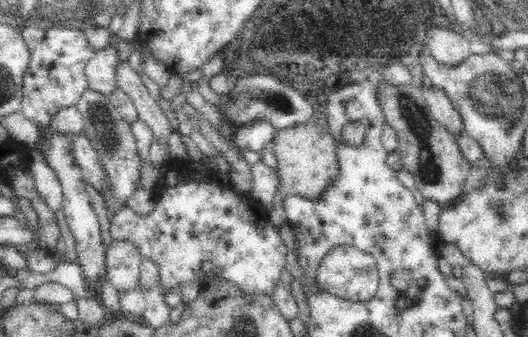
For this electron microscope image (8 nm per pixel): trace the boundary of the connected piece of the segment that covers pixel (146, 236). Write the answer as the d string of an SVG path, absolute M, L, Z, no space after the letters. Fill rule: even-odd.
M172 162L171 165L179 171L182 179L173 187L165 187L163 183L159 183L155 191L155 207L148 214L139 215L139 213L136 213L128 206L115 214L115 216L110 220L109 230L111 238L133 239L133 241L135 241L135 243L141 247L143 257L151 257L151 260L157 262L157 265L159 265L159 273L161 273L161 276L159 276L159 285L161 285L161 289L163 289L163 294L167 294L167 291L175 286L182 287L189 282L195 282L195 280L201 280L204 285L212 278L221 277L229 279L229 281L234 282L235 284L239 285L241 289L249 291L249 293L253 292L254 290L263 290L267 291L267 293L271 293L272 296L273 283L275 281L279 281L280 270L283 268L283 266L285 266L287 249L280 238L277 229L270 226L270 222L268 221L265 213L259 207L256 207L256 205L254 205L246 196L242 196L241 194L238 195L237 191L234 191L232 187L219 187L219 185L217 185L217 178L215 178L214 175L213 180L199 183L199 181L191 181L191 177L189 177L189 172L186 167L178 169ZM205 262L209 262L209 264L211 264L209 272L205 272L205 270L203 270Z

